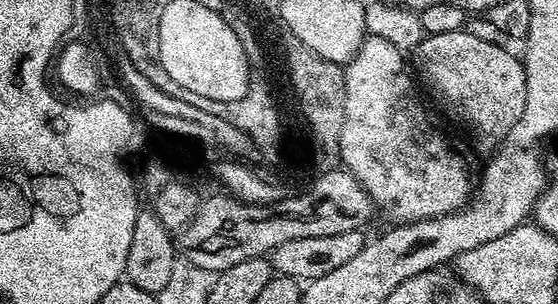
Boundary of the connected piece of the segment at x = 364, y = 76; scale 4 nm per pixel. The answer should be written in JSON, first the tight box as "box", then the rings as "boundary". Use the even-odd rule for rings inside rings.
{"box":[341,35,472,225],"boundary":[[[367,35],[363,39],[362,45],[358,47],[357,54],[350,59],[349,64],[345,65],[345,69],[349,73],[349,84],[347,85],[349,96],[346,99],[347,125],[341,131],[342,151],[345,153],[347,163],[353,169],[356,179],[360,182],[360,186],[370,196],[371,205],[377,211],[378,208],[382,211],[384,219],[390,220],[386,222],[393,222],[395,225],[411,224],[417,220],[435,220],[438,216],[447,216],[465,208],[472,195],[472,180],[470,184],[470,176],[466,173],[466,164],[462,161],[461,154],[450,149],[450,144],[442,137],[441,130],[426,117],[426,108],[418,101],[409,74],[402,72],[402,56],[404,56],[403,49],[393,45],[392,42],[385,41],[384,38]]]}

